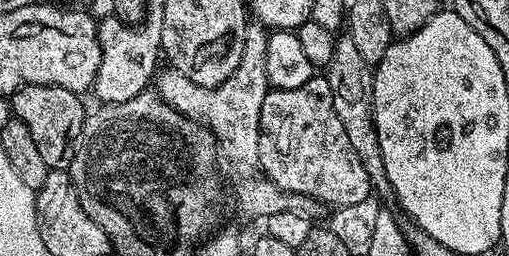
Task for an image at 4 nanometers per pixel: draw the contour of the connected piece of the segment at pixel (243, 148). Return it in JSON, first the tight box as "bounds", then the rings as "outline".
{"bounds":[156,22,272,161],"outline":[[[257,22],[247,23],[244,54],[240,58],[240,66],[236,66],[232,78],[220,82],[220,86],[215,88],[205,88],[196,86],[196,82],[192,82],[192,78],[184,78],[184,74],[180,74],[180,70],[166,66],[157,73],[156,91],[162,100],[171,104],[177,112],[183,112],[189,120],[209,128],[214,134],[215,141],[225,151],[227,148],[232,155],[239,156],[242,160],[253,161],[258,155],[260,110],[264,106],[266,93],[272,88],[268,71],[265,70],[268,42],[267,29]]]}

